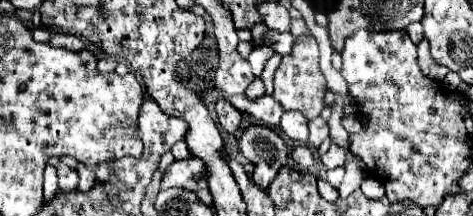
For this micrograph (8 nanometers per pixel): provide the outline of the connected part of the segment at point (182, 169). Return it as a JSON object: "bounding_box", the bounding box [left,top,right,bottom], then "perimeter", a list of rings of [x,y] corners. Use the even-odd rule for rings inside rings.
{"bounding_box":[161,158,211,198],"perimeter":[[[189,158],[189,160],[175,160],[169,168],[169,172],[165,174],[165,178],[161,180],[161,188],[167,190],[167,188],[187,188],[187,190],[193,190],[199,198],[203,194],[211,196],[209,192],[209,186],[207,186],[207,168],[205,168],[205,162],[201,158]],[[201,174],[201,184],[197,184],[197,176]]]}

